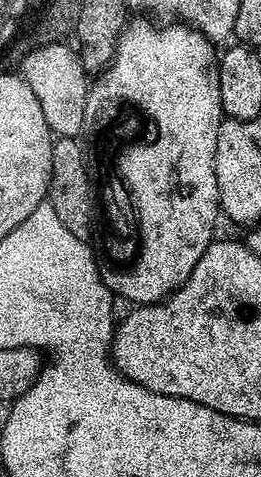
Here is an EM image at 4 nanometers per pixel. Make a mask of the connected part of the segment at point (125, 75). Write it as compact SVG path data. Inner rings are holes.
M149 17L135 18L138 19L135 22L133 19L118 38L109 66L89 83L86 91L85 129L91 130L98 137L99 144L106 146L122 134L118 121L122 118L122 109L125 106L135 106L147 118L139 134L127 136L126 147L118 158L116 170L117 178L125 180L126 186L134 190L134 202L138 202L138 214L142 214L142 234L146 234L146 250L142 250L142 262L138 262L138 266L134 266L130 274L114 274L114 270L106 270L102 279L111 295L119 299L127 298L130 304L148 306L152 302L170 297L182 285L184 275L196 268L200 256L204 256L211 242L215 241L214 225L220 219L218 185L214 171L216 140L224 115L220 104L219 55L216 53L215 43L189 24L150 26ZM185 230L186 251L182 254L182 233Z

